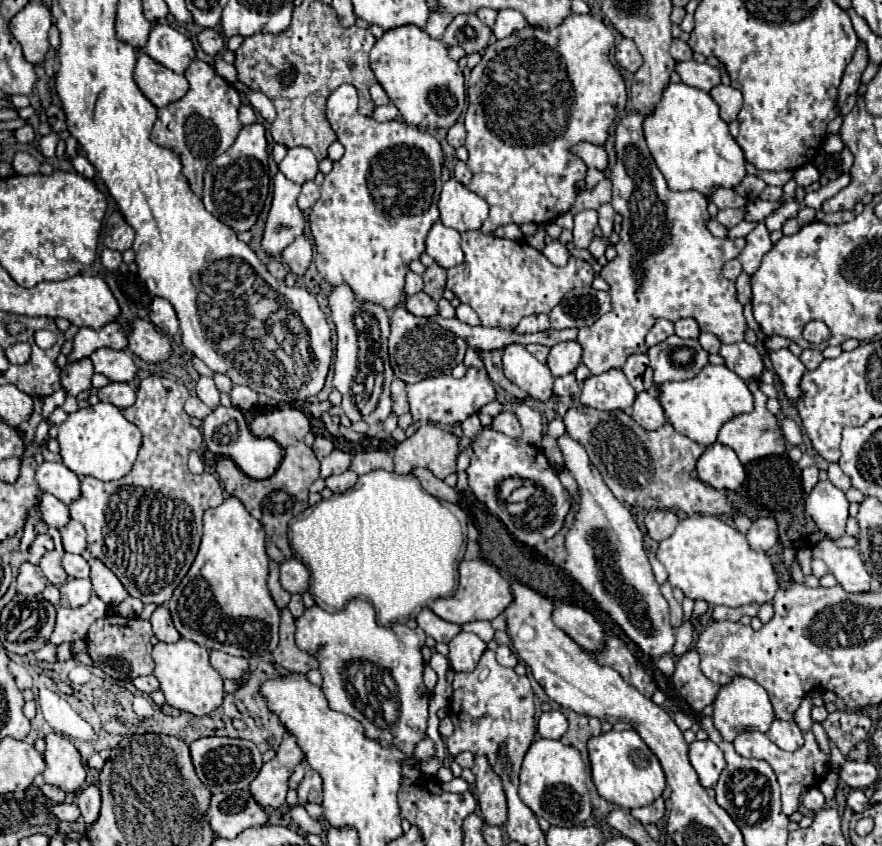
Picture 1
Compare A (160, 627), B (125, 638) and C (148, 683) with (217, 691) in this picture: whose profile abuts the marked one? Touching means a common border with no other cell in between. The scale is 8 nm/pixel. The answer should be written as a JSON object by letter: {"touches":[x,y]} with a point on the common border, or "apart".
{"A":{"touches":[168,642]},"B":{"touches":[152,659]},"C":{"touches":[157,680]}}

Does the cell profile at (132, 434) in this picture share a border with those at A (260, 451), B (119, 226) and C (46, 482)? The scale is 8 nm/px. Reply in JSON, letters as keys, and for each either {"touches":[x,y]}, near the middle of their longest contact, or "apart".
{"A":"apart","B":"apart","C":{"touches":[69,469]}}

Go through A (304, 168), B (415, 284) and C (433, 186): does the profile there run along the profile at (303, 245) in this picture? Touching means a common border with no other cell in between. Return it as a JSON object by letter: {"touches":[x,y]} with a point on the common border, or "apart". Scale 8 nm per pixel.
{"A":"apart","B":"apart","C":{"touches":[313,251]}}

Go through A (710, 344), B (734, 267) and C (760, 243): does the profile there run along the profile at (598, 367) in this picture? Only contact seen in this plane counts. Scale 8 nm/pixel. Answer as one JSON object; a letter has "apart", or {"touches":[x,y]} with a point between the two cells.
{"A":{"touches":[713,334]},"B":{"touches":[723,273]},"C":{"touches":[742,248]}}

